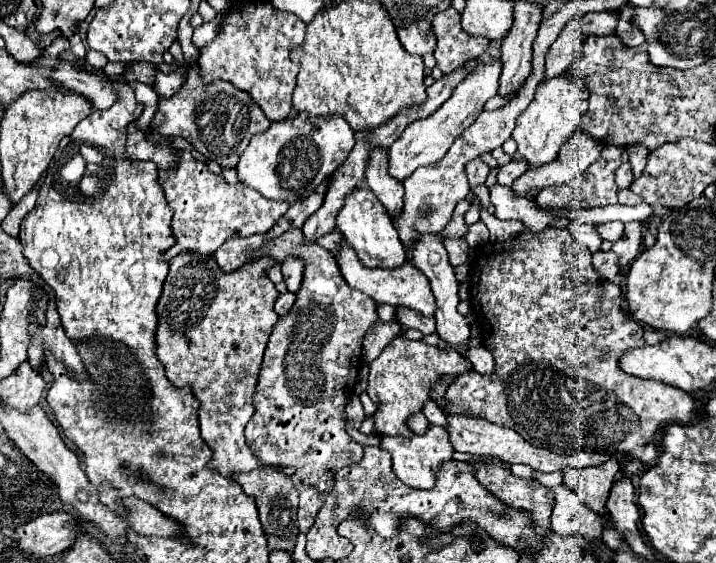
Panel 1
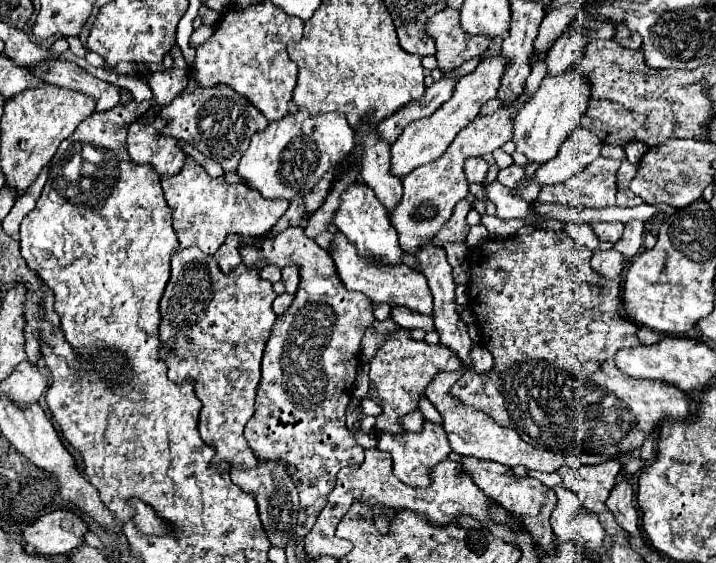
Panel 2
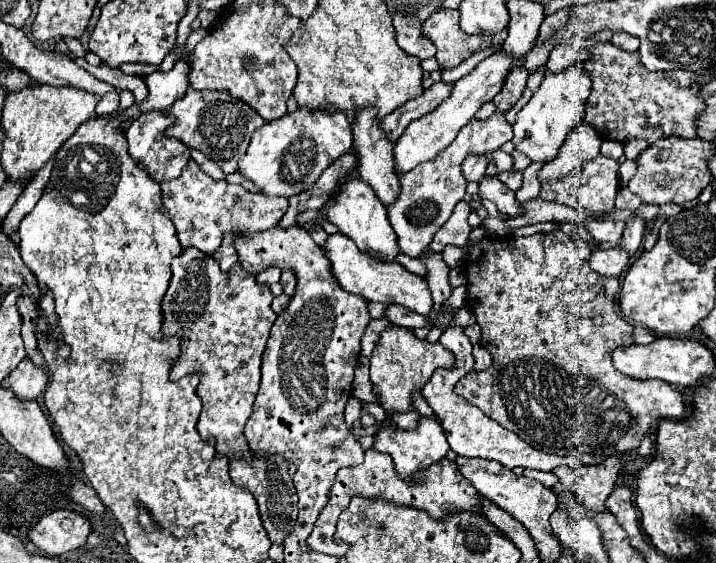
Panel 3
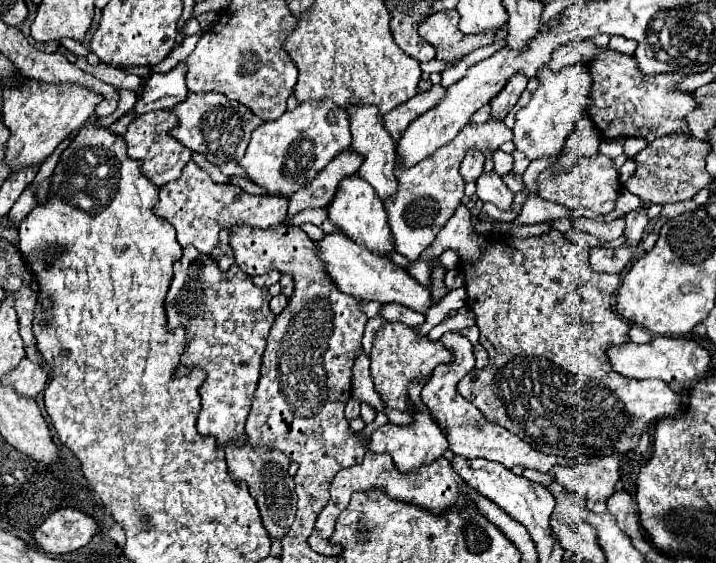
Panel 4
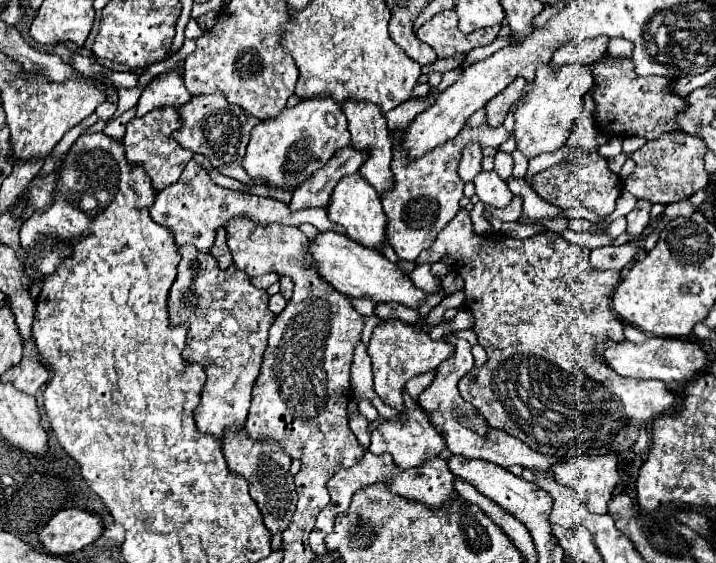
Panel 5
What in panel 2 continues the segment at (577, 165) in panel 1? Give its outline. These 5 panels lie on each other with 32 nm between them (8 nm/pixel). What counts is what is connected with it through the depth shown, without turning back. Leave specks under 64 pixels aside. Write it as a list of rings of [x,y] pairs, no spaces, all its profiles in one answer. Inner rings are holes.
[[[578,126],[574,134],[570,134],[570,138],[560,146],[558,156],[542,164],[530,178],[524,176],[518,182],[516,190],[522,190],[528,182],[536,182],[540,186],[566,182],[576,172],[580,172],[590,162],[594,162],[600,156],[600,148],[602,148],[602,140],[590,134],[590,130],[586,130],[584,126]]]

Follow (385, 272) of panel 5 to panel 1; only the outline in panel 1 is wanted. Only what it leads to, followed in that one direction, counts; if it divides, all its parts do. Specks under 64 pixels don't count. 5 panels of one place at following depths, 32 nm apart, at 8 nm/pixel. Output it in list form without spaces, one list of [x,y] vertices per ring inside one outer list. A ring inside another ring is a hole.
[[[344,242],[342,244],[342,250],[340,254],[336,256],[338,260],[338,266],[340,266],[340,272],[342,276],[346,278],[348,286],[368,294],[376,304],[390,304],[390,306],[404,306],[404,308],[410,308],[410,310],[416,310],[418,314],[422,316],[434,316],[434,310],[436,310],[436,298],[434,298],[434,292],[430,290],[430,282],[428,278],[416,268],[412,266],[410,262],[398,266],[398,268],[366,268],[356,252]]]

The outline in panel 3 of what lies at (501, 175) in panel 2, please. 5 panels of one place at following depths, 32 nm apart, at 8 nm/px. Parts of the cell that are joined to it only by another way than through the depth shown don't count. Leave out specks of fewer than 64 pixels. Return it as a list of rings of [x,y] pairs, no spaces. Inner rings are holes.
[[[516,168],[504,170],[498,174],[498,180],[504,182],[510,190],[518,190],[522,186],[522,170],[516,170]]]

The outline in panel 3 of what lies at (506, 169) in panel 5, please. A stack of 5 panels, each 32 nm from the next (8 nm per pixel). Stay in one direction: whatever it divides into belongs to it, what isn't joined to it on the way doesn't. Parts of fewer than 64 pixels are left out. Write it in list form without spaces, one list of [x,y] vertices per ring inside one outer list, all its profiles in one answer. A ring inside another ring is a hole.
[[[494,150],[492,156],[494,156],[494,164],[498,166],[498,172],[510,170],[510,168],[513,167],[513,159],[510,154],[506,154],[506,152],[502,152],[502,150]]]

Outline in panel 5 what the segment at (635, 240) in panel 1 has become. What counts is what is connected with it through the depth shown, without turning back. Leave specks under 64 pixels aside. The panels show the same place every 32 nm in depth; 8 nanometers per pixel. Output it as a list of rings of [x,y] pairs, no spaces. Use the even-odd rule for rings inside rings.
[[[640,200],[638,206],[626,216],[626,220],[628,220],[626,234],[630,234],[632,240],[640,240],[640,236],[642,236],[646,224],[648,224],[650,208],[652,208],[652,202],[648,202],[648,200]]]

